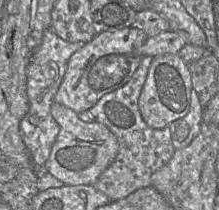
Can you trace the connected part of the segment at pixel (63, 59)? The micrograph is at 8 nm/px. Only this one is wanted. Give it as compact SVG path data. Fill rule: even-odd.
M49 28L45 31L40 46L34 50L27 67L26 92L29 110L20 122L20 134L38 174L45 171L44 166L60 131L59 124L51 114L51 106L55 102L54 97L63 81L70 57L85 44L67 42Z

